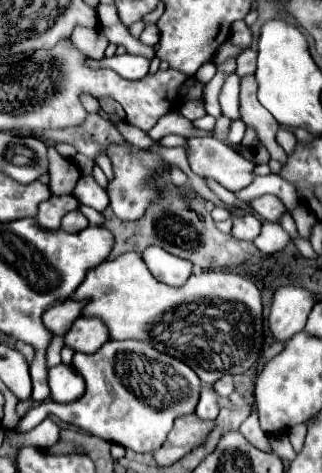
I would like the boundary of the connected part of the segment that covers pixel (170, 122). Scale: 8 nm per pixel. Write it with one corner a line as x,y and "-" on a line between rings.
173,109
169,115
161,117
157,121
157,125
149,131
149,137
153,141
169,135
169,133
175,133
175,135
181,135
185,139
191,139
191,137
197,137
197,135
213,135
209,131
203,131
203,129
197,129
189,119
185,119
179,109

